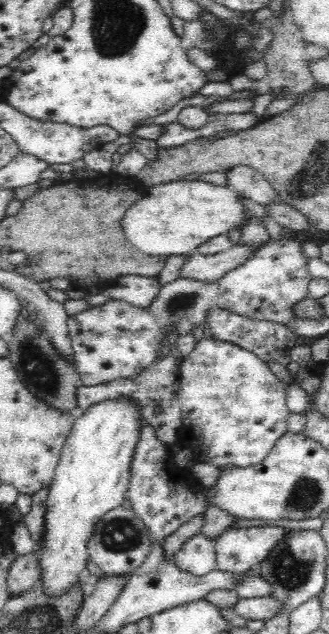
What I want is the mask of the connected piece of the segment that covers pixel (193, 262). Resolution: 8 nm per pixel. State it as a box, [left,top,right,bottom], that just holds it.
[181,242,267,283]

